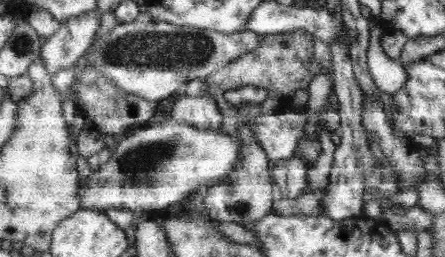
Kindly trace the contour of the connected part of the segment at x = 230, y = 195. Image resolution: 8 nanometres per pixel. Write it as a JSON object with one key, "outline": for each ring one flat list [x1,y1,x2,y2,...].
{"outline":[[230,116,221,119,218,130,223,134,235,135,235,138,245,146,245,156,242,157,242,165,223,186,213,186,205,194,205,208,209,211,209,218,213,221,223,221,231,224,254,224,255,221,261,221,266,214,273,213,273,178,270,175,270,160,263,147,259,145,253,129,247,125,247,117]]}

